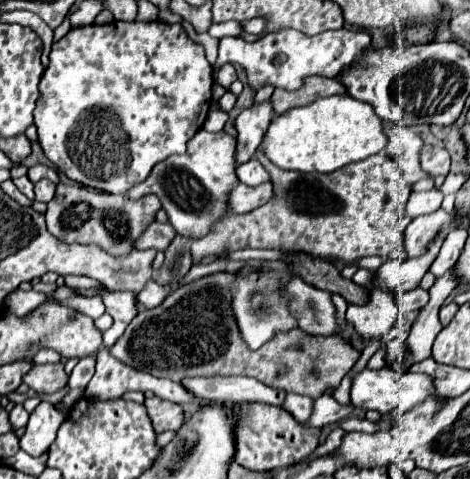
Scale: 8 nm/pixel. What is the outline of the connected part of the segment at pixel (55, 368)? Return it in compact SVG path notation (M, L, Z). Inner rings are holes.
M61 362L37 364L23 378L23 382L37 394L53 394L53 392L59 392L67 384L67 374L65 374Z

